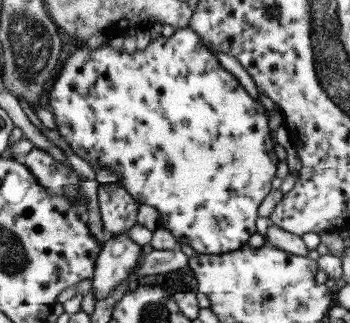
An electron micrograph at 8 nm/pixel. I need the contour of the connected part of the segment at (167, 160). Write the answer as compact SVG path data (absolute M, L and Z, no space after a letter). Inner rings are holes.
M193 28L179 29L175 36L171 38L165 38L164 35L161 35L159 38L151 41L143 51L135 51L132 54L125 52L125 50L117 50L117 48L111 46L109 37L104 40L104 45L95 50L91 50L89 46L79 43L78 49L66 58L63 71L59 74L59 80L55 80L55 86L51 88L50 95L48 96L48 109L52 111L54 115L56 130L62 135L62 138L67 142L75 155L81 157L88 164L89 162L90 164L100 162L102 166L108 166L108 168L116 170L116 172L120 174L120 183L131 193L131 196L133 196L135 200L140 201L140 204L147 204L147 206L154 207L159 212L159 223L161 226L163 228L168 228L177 237L180 244L188 244L192 247L196 254L221 254L231 252L241 248L253 234L257 234L255 222L257 222L257 216L260 216L260 207L262 206L262 202L267 198L267 195L274 189L274 180L275 176L277 176L277 166L279 166L280 161L276 150L277 142L276 140L273 142L273 138L271 138L269 117L267 117L263 105L255 100L255 98L241 86L241 82L239 82L229 70L225 70L225 68L221 66L221 62L219 62L215 53L212 53L209 48L202 45L201 37L199 37L199 34L197 34Z

